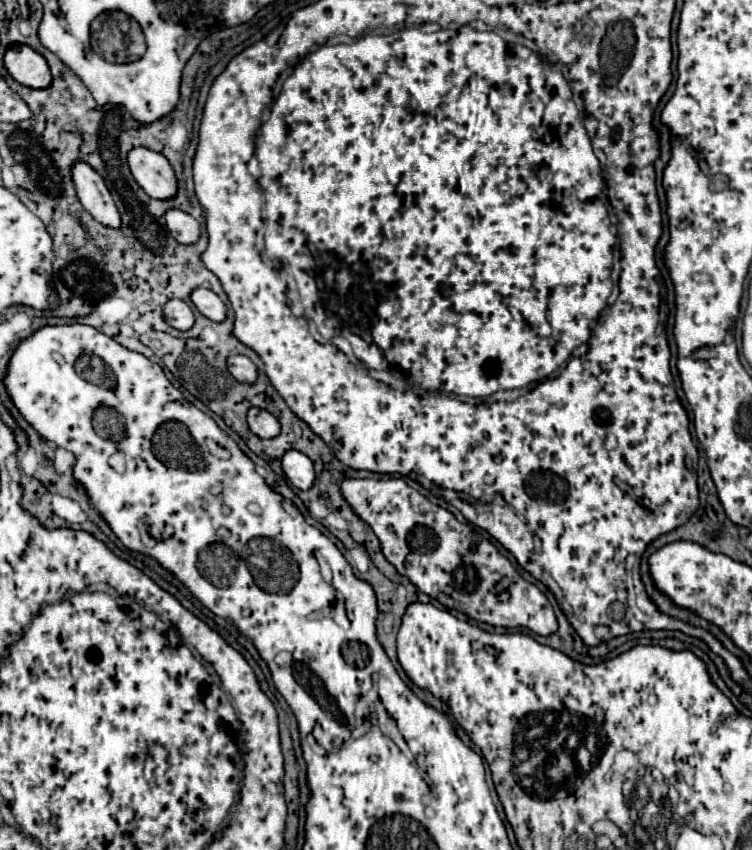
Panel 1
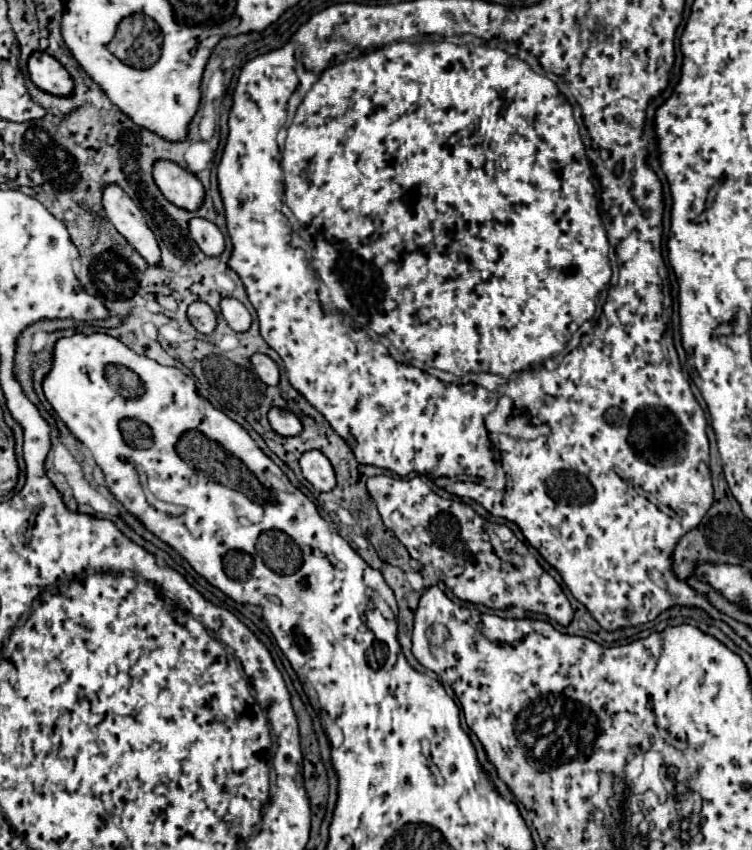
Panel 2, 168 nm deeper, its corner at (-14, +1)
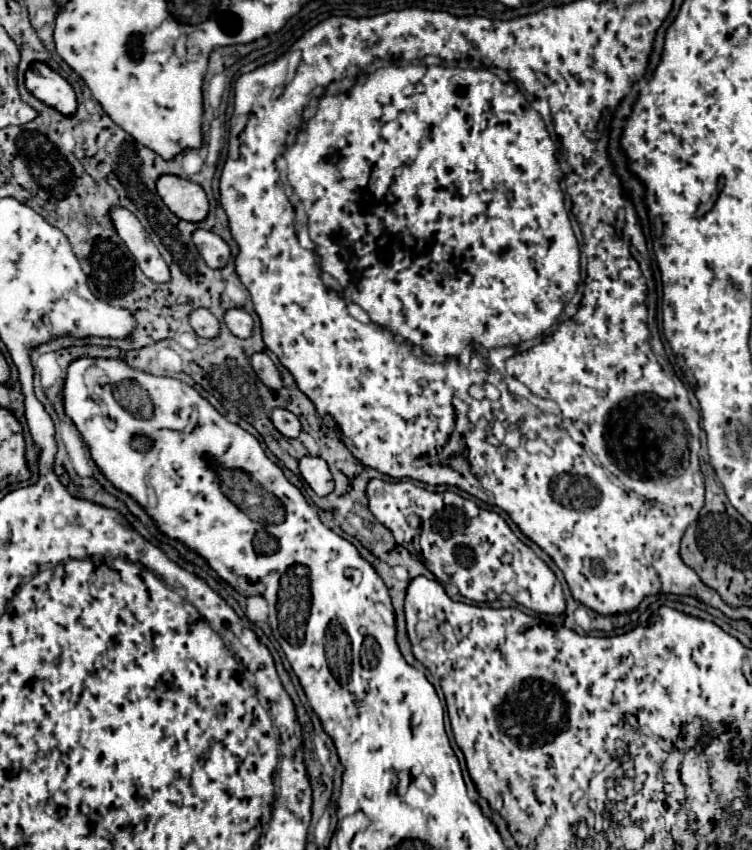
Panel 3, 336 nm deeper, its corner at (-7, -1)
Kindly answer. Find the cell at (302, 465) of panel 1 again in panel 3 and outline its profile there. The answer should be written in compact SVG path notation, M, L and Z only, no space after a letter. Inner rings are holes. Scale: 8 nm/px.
M304 456L300 460L300 474L306 480L306 484L318 494L318 496L326 496L334 490L334 482L332 482L332 474L326 466L326 462L318 456Z

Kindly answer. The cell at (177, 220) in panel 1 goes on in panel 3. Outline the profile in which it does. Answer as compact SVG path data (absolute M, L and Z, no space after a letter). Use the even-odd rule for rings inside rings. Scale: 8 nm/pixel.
M196 230L192 234L192 240L196 244L196 248L200 250L204 262L210 266L210 268L222 268L228 258L230 258L230 248L228 244L214 232L208 232L208 230Z

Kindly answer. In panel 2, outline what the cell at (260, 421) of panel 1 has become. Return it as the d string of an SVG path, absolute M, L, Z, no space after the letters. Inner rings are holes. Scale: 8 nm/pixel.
M271 408L269 422L271 422L271 428L281 436L297 436L303 430L301 420L293 412L281 410L281 408Z

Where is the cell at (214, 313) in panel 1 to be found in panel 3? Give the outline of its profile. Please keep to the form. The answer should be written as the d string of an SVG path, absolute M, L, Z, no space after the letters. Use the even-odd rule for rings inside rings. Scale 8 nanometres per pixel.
M230 308L224 314L224 322L228 326L228 330L238 336L238 338L248 338L254 326L254 320L248 312L244 312L242 308Z

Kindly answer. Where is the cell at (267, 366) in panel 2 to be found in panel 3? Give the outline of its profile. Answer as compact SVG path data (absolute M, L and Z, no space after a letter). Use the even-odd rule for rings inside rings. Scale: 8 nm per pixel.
M254 354L250 358L250 364L254 368L254 372L258 374L258 378L272 390L278 390L282 388L282 378L280 378L280 372L276 370L274 362L266 356L266 354Z

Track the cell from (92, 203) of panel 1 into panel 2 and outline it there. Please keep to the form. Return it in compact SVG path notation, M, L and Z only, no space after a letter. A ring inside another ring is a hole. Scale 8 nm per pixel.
M119 186L103 188L103 208L117 232L125 236L125 240L147 260L147 264L159 266L161 250L155 234L147 226L141 210Z

